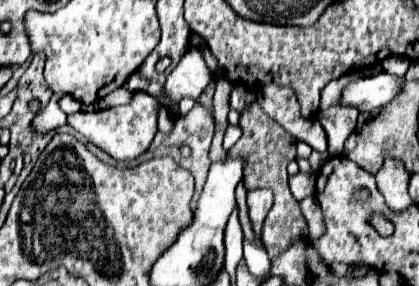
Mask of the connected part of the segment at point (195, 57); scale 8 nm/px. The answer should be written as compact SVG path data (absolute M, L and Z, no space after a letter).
M190 49L184 59L172 69L166 79L166 93L170 99L180 101L184 97L198 99L198 95L210 83L210 69L198 49Z

